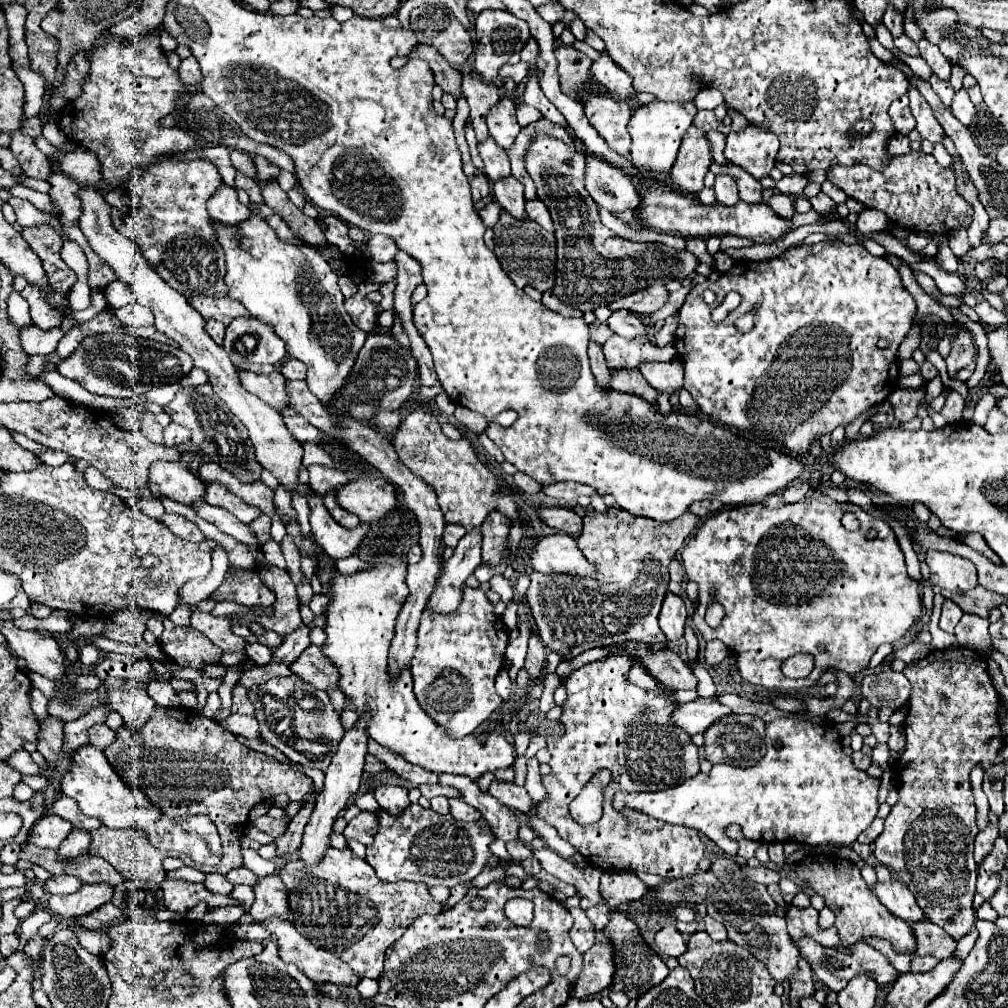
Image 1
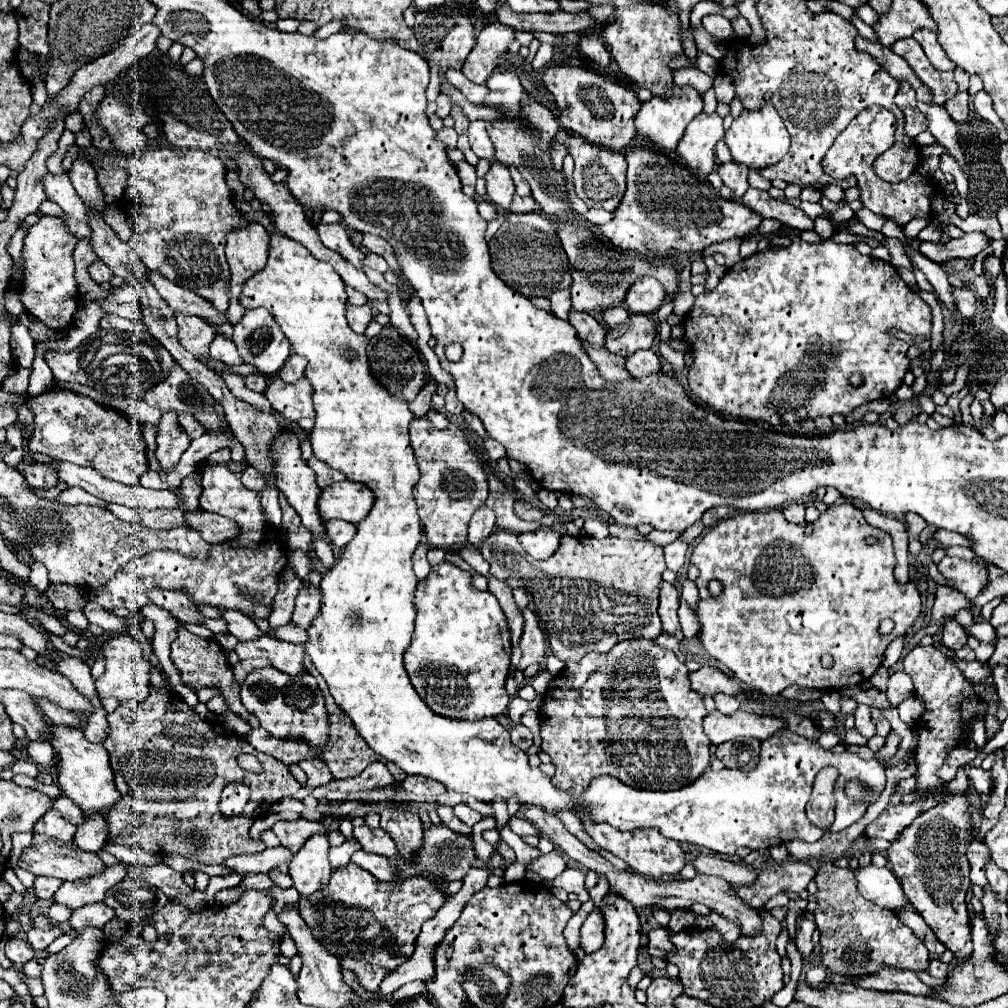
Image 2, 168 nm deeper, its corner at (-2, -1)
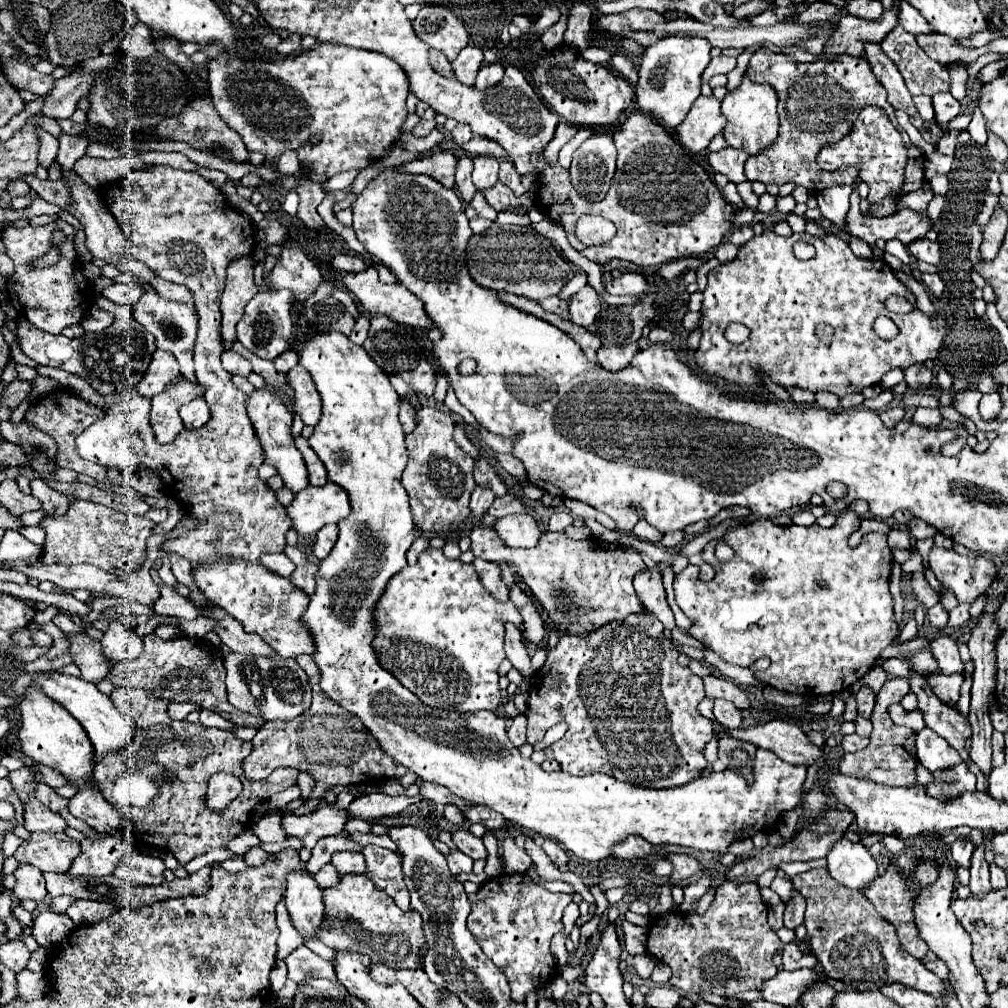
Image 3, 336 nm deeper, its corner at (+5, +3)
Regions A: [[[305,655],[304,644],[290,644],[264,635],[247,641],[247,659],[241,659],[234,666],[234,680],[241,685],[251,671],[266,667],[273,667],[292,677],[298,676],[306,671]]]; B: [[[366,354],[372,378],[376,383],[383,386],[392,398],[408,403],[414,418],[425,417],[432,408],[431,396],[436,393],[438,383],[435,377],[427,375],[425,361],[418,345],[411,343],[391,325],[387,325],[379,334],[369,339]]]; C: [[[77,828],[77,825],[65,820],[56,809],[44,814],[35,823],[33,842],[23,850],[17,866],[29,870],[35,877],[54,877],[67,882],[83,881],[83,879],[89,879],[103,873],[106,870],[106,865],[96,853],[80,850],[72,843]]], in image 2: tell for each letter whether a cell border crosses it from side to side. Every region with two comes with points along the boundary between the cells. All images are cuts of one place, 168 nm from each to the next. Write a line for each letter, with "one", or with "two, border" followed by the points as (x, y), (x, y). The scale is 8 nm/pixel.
A: two, border (247, 659), (254, 656), (266, 657), (272, 666)
B: two, border (427, 375), (425, 383), (408, 403)
C: two, border (35, 834), (44, 834), (71, 843)

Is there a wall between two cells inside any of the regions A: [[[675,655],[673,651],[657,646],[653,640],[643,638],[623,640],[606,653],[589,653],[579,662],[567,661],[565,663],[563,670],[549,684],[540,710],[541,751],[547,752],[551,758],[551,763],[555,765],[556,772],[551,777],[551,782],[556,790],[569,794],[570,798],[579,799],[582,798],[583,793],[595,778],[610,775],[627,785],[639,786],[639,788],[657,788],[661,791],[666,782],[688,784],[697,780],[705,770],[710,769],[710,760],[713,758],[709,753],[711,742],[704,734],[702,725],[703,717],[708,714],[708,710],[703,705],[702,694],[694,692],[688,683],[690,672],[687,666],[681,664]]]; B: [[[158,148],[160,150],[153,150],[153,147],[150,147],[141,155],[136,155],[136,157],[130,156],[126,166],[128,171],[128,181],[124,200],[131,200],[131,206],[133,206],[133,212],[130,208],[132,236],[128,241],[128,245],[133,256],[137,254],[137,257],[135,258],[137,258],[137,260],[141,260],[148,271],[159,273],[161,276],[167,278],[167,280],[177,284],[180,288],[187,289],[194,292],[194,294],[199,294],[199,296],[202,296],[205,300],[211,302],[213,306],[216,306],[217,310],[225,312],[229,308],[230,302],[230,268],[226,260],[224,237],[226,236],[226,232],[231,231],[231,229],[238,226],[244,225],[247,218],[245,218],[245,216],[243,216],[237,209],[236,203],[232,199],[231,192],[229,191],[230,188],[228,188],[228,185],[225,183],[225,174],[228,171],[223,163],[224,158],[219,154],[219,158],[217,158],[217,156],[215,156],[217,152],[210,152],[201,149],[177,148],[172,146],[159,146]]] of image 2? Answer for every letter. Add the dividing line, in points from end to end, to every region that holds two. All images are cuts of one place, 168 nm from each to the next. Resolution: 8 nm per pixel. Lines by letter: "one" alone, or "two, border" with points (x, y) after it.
A: one
B: one

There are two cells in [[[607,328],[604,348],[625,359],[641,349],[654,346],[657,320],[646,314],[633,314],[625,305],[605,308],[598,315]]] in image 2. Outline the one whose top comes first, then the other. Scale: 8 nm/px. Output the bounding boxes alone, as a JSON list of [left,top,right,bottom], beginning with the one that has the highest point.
[[598,304,630,329],[604,313,657,359]]

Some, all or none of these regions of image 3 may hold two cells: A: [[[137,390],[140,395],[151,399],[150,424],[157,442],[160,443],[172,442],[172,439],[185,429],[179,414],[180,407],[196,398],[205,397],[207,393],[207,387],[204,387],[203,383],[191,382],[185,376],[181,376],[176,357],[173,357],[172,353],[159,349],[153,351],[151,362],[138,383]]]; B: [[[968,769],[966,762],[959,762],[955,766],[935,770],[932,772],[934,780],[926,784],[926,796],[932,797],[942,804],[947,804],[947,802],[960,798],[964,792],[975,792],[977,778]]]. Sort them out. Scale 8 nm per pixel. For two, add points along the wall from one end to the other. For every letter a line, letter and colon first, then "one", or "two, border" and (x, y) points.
A: two, border (181, 376), (175, 381), (170, 382), (151, 399)
B: one

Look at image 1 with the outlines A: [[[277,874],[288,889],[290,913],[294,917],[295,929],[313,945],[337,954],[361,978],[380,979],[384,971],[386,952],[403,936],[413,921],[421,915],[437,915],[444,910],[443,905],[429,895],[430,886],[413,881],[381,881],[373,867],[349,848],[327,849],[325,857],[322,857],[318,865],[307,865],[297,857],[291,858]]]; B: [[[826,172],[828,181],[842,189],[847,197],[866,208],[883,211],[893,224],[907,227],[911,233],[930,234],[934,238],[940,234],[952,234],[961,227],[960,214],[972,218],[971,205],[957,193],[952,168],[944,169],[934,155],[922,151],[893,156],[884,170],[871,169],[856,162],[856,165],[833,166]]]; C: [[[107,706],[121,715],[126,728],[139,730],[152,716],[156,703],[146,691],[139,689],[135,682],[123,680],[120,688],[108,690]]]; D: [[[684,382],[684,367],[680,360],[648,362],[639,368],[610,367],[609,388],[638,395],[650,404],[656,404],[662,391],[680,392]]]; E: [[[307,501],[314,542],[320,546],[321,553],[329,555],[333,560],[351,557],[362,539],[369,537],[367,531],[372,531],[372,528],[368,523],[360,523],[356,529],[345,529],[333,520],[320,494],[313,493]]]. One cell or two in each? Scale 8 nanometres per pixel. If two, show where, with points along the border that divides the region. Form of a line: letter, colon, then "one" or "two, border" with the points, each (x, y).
A: one
B: one
C: one
D: two, border (639, 368), (638, 371), (646, 381), (659, 392)
E: one

